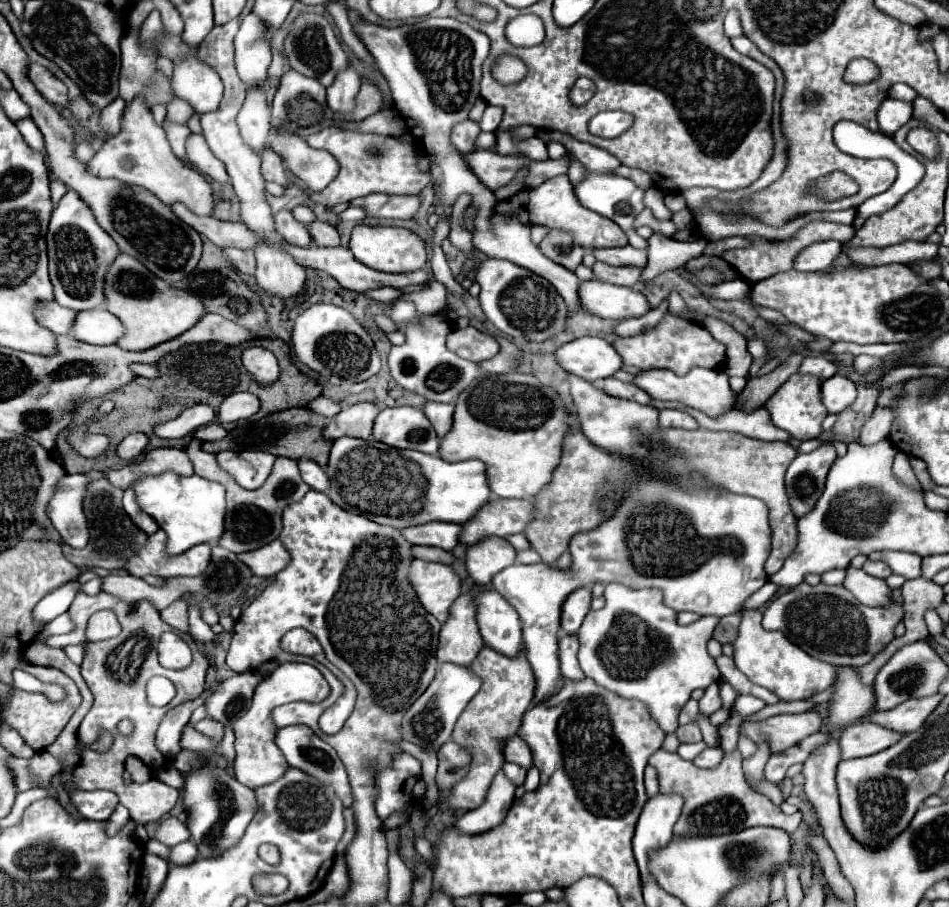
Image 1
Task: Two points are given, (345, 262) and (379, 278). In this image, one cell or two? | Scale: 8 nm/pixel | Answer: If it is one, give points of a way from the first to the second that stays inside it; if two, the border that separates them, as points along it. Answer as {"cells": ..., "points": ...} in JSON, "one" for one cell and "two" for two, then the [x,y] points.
{"cells":"one","points":[[362,272]]}

